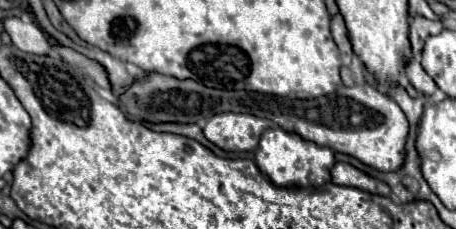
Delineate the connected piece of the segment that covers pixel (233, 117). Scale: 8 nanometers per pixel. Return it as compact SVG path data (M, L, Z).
M223 112L209 118L203 134L225 152L251 152L257 148L261 132L271 126L271 120L257 118L253 114Z

